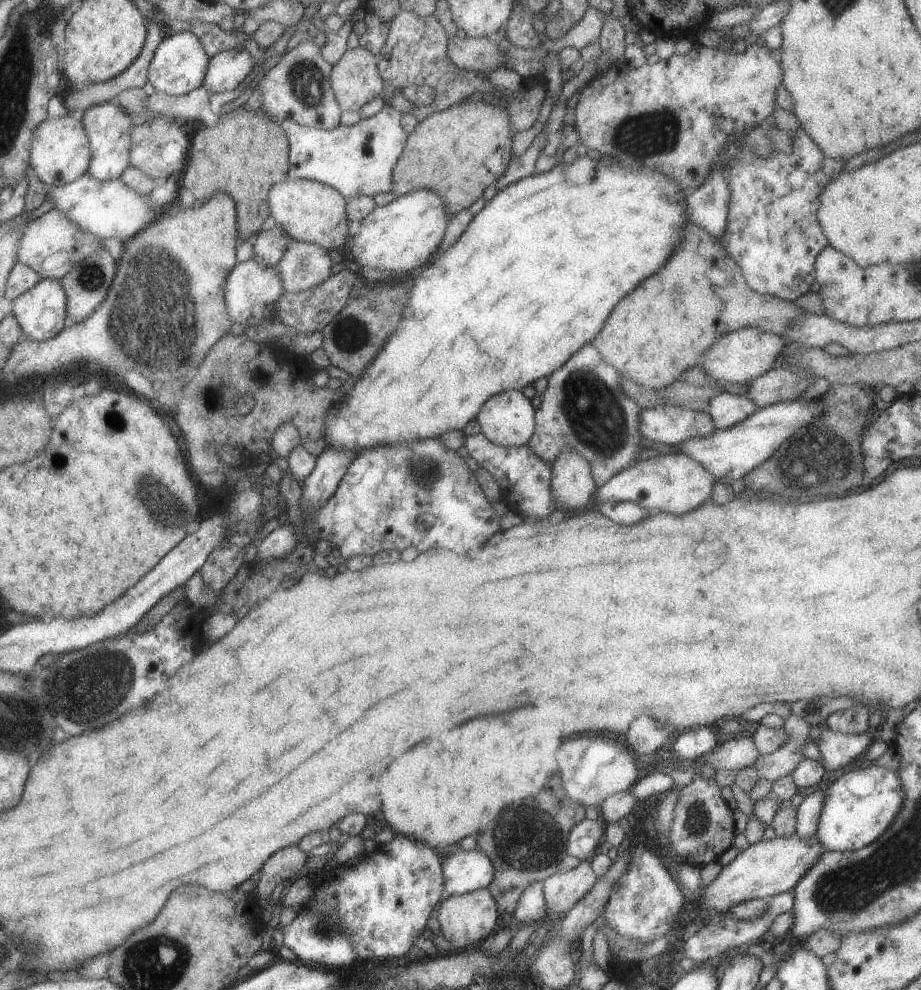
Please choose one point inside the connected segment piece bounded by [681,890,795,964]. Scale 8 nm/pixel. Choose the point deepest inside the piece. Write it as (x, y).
(723, 932)

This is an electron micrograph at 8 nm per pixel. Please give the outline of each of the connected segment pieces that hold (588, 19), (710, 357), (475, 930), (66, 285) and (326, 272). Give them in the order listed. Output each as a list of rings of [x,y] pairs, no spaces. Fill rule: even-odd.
[[[589,7],[583,14],[580,22],[569,28],[561,38],[550,40],[542,35],[541,48],[545,51],[558,53],[564,47],[575,48],[577,51],[580,51],[587,44],[597,44],[600,34],[599,19],[599,13]]]
[[[745,327],[719,336],[709,348],[705,348],[699,366],[713,380],[723,380],[729,384],[749,384],[757,376],[774,367],[786,347],[788,344],[781,335],[761,332],[759,328]]]
[[[481,888],[463,895],[446,896],[435,908],[434,918],[439,922],[439,930],[447,942],[465,938],[465,940],[474,943],[493,935],[498,914],[495,900],[491,897],[488,888]]]
[[[105,246],[97,248],[93,254],[89,254],[87,258],[83,258],[83,260],[79,260],[71,266],[71,270],[59,280],[59,286],[63,288],[66,296],[66,317],[71,322],[79,323],[92,315],[107,296],[114,278],[114,272],[115,262]]]
[[[290,239],[276,265],[283,290],[302,292],[330,278],[332,264],[328,254],[315,244]]]

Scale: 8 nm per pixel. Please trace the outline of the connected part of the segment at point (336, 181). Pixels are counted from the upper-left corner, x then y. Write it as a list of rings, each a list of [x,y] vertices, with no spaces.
[[[384,105],[377,114],[355,122],[353,126],[338,125],[331,130],[310,128],[295,124],[293,120],[285,119],[280,123],[285,132],[288,144],[288,178],[309,179],[335,188],[344,199],[365,195],[374,197],[377,194],[385,194],[391,191],[391,172],[395,167],[400,153],[405,145],[406,134],[401,128],[400,117],[402,116],[395,108]]]

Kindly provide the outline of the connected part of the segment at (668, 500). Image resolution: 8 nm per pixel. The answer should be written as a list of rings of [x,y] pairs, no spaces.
[[[649,453],[635,462],[630,468],[619,470],[611,476],[601,487],[595,490],[595,498],[599,502],[632,502],[643,506],[649,512],[661,511],[671,515],[683,515],[691,508],[697,508],[706,499],[711,497],[713,478],[703,466],[695,464],[685,454],[671,454],[662,456],[657,453]]]

